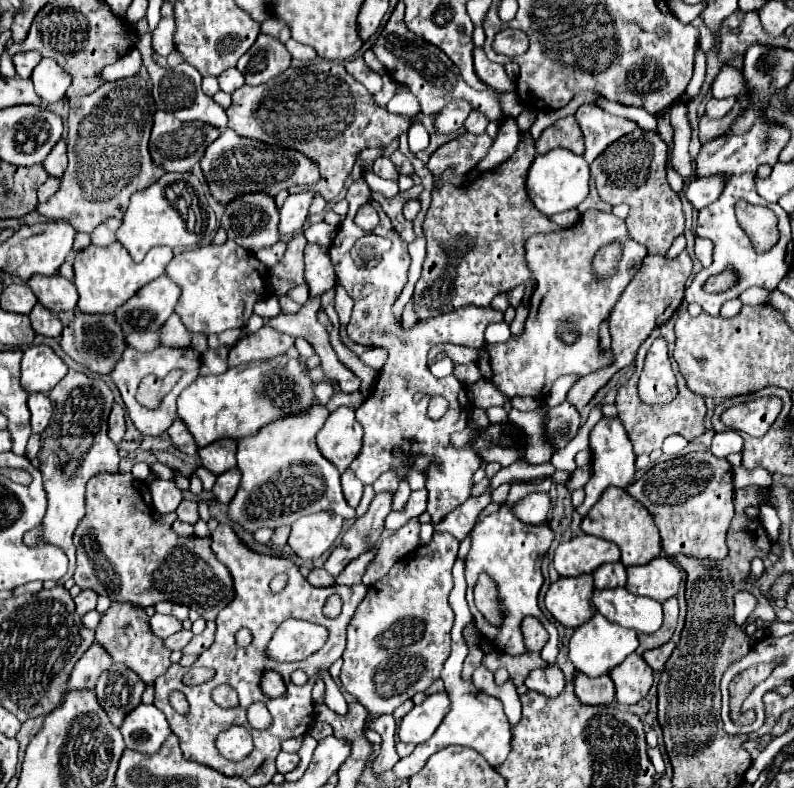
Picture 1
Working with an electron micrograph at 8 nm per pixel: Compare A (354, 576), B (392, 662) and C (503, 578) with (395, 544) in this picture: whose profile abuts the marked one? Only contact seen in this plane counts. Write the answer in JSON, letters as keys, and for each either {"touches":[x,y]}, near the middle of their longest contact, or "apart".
{"A":{"touches":[368,564]},"B":{"touches":[392,566]},"C":"apart"}

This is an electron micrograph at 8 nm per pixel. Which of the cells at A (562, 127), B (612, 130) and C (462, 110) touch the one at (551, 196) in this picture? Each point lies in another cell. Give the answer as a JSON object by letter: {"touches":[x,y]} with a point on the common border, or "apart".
{"A":{"touches":[563,148]},"B":{"touches":[585,160]},"C":"apart"}

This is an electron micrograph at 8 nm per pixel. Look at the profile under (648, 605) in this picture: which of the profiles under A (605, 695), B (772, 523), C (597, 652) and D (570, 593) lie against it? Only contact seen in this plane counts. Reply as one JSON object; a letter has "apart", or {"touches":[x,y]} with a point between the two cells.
{"A":"apart","B":"apart","C":{"touches":[616,622]},"D":{"touches":[591,600]}}

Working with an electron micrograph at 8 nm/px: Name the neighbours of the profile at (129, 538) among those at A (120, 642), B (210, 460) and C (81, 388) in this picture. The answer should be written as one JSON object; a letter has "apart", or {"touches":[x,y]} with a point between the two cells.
{"A":{"touches":[129,602]},"B":"apart","C":{"touches":[84,514]}}

